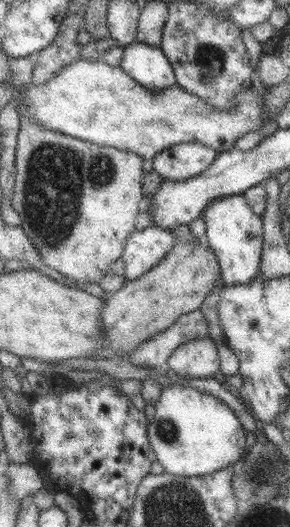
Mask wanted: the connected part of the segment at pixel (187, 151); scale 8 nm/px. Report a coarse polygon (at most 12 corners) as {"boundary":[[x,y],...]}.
{"boundary":[[197,142],[172,146],[153,162],[164,179],[186,181],[218,158]]}

